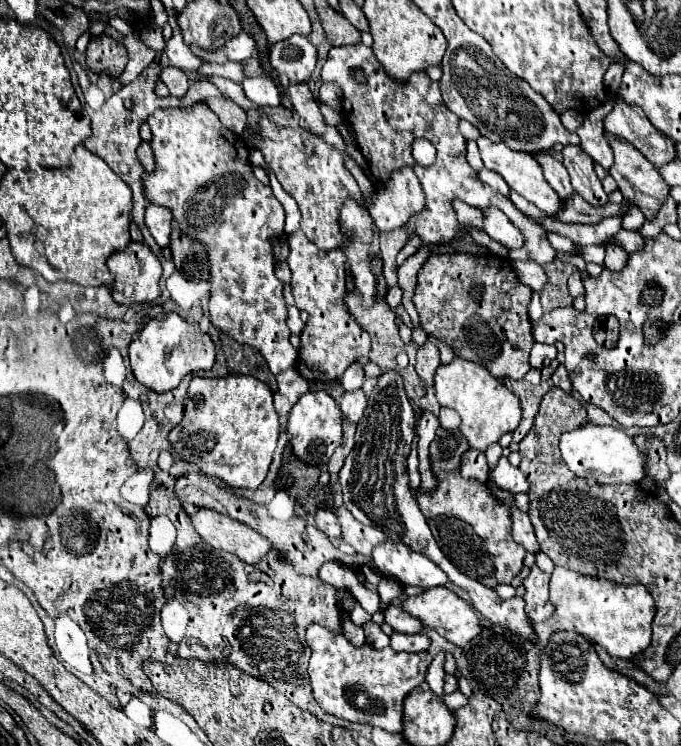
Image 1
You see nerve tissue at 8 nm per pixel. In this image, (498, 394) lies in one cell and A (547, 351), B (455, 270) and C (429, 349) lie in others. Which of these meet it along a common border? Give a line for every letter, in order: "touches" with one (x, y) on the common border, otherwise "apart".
A: apart
B: touches (482, 366)
C: touches (434, 374)

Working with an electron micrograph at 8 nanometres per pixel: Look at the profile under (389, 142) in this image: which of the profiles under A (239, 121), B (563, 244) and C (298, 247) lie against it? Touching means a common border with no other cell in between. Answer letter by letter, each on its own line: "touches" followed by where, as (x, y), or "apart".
A: apart
B: touches (549, 242)
C: apart

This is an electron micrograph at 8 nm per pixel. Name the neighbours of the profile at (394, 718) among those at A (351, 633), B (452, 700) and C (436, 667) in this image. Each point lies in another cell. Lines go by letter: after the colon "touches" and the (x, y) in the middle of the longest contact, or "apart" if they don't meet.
A: touches (351, 642)
B: apart
C: touches (427, 668)

